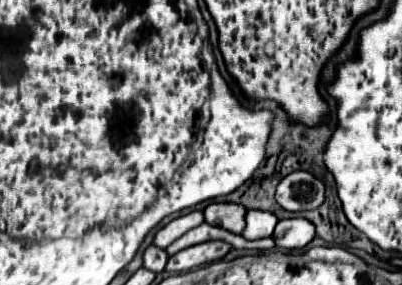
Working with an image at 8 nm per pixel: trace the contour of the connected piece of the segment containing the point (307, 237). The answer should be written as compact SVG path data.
M283 219L277 223L273 239L283 249L303 249L315 237L315 225L307 219Z

